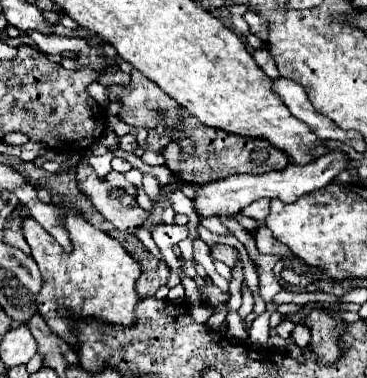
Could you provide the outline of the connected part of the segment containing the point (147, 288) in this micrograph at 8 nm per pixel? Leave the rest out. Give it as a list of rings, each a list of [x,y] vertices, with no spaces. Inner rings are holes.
[[[146,253],[146,257],[140,261],[140,277],[136,281],[136,293],[138,297],[148,297],[154,295],[162,285],[168,281],[168,265],[154,257],[152,253]]]

